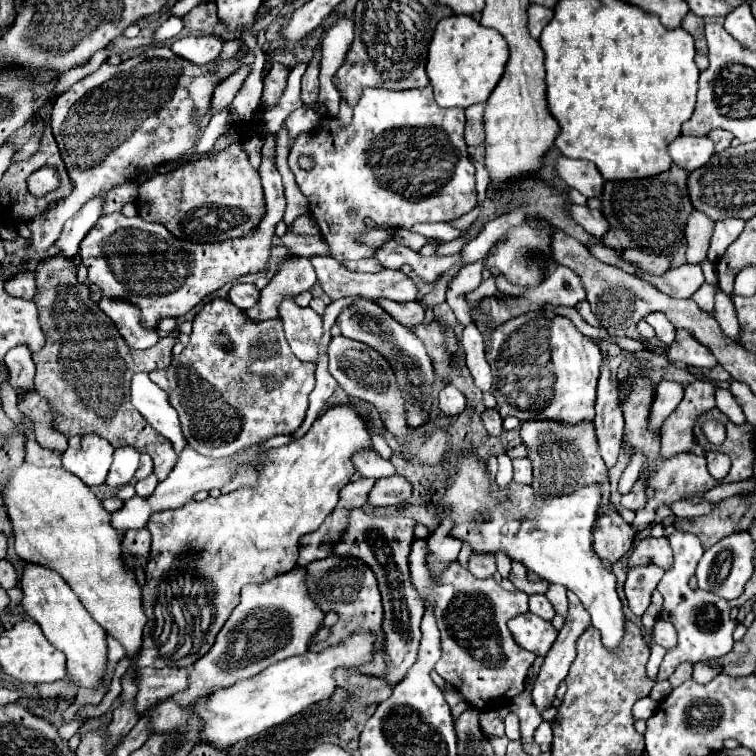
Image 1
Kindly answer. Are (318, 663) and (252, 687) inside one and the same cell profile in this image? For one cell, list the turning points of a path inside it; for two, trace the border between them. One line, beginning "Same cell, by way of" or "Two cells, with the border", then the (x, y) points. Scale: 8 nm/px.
Same cell, by way of (284, 674)

